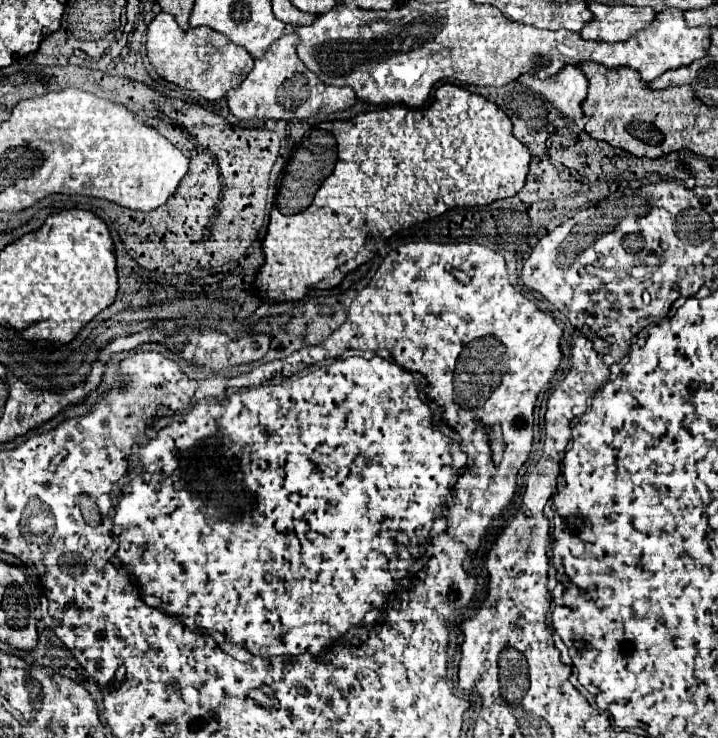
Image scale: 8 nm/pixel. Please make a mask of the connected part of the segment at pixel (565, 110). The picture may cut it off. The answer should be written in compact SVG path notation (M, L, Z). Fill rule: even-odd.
M566 66L562 72L550 78L534 78L530 74L518 78L526 88L540 92L546 96L556 110L560 110L570 124L580 122L582 116L582 100L587 96L588 80L578 66Z

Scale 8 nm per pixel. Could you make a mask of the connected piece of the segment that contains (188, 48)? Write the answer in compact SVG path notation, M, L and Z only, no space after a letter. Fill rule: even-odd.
M160 12L150 22L146 38L148 38L146 54L150 58L150 64L158 72L158 76L162 76L164 80L168 80L180 88L196 90L206 100L218 100L218 98L226 96L228 90L238 88L254 66L252 56L244 48L226 40L226 36L222 36L206 26L190 28L188 32L184 32L176 24L174 16L164 14L164 12Z

